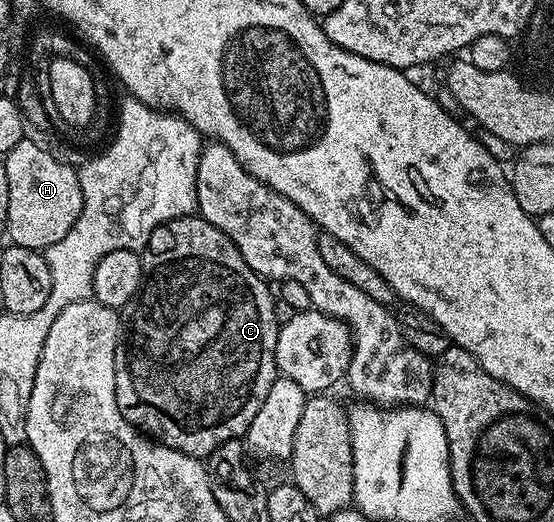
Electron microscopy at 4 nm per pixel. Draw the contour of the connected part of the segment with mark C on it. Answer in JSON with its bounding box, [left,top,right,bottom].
[114,213,280,461]

